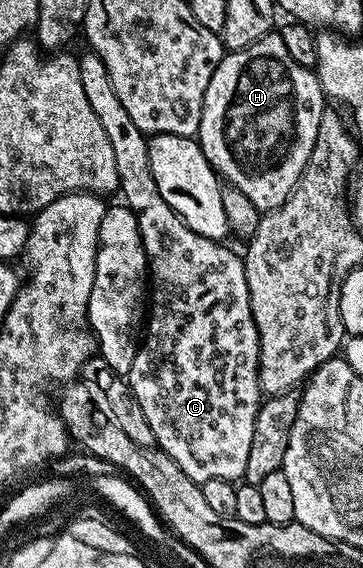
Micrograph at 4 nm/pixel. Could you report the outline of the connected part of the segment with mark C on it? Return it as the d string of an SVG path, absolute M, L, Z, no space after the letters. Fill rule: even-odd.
M91 50L79 53L78 59L80 61L78 74L82 74L82 91L86 93L86 99L90 102L95 116L98 117L98 123L102 126L102 130L106 130L106 138L110 138L110 147L114 149L114 163L118 169L118 182L120 183L118 192L119 195L124 195L121 196L123 203L127 204L129 210L138 218L138 230L142 234L142 246L148 259L150 307L146 312L146 331L143 333L134 354L134 366L130 366L126 377L128 385L132 387L134 398L138 398L138 406L142 410L142 414L146 414L146 422L150 422L150 430L156 439L155 447L166 453L189 478L195 480L199 485L210 482L210 478L239 481L246 470L246 458L250 458L250 442L254 442L254 422L262 403L260 335L252 313L250 290L246 286L244 261L237 253L235 256L230 249L223 248L225 246L223 243L210 238L202 238L202 234L194 234L194 230L190 230L190 226L186 226L184 219L165 202L162 194L158 194L158 182L154 182L154 170L150 170L149 137L142 130L138 130L136 123L130 119L130 113L122 107L122 101L118 99L118 94L114 94L114 82L110 82L110 73L106 70L106 62L102 62L102 58L98 58L98 54Z

